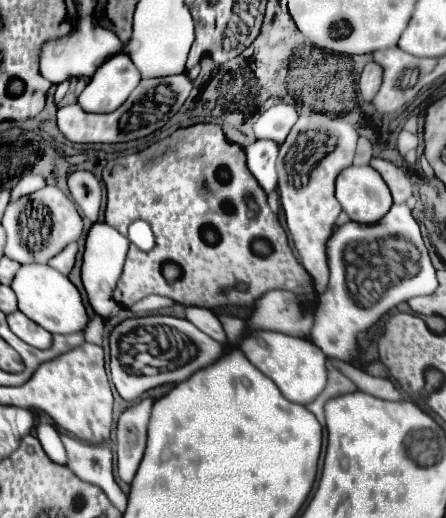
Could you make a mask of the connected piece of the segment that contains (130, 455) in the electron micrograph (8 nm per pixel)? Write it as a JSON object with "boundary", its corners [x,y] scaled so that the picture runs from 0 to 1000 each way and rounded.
{"boundary":[[[323,768],[305,784],[287,788],[265,811],[265,919],[283,934],[296,931],[327,869],[327,822],[336,807],[336,788],[341,772]]]}

